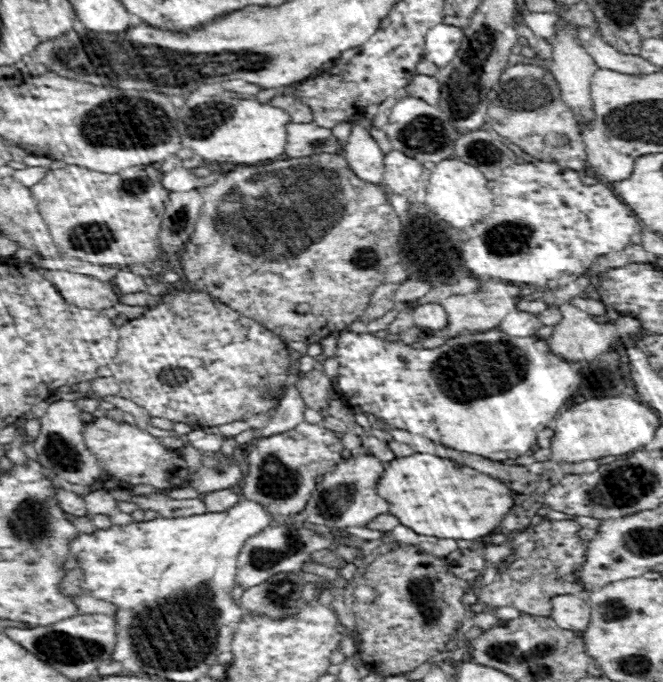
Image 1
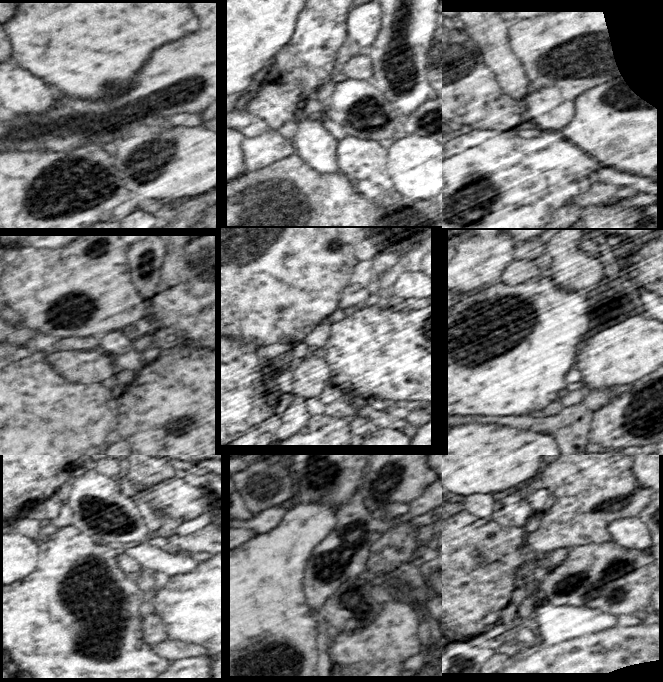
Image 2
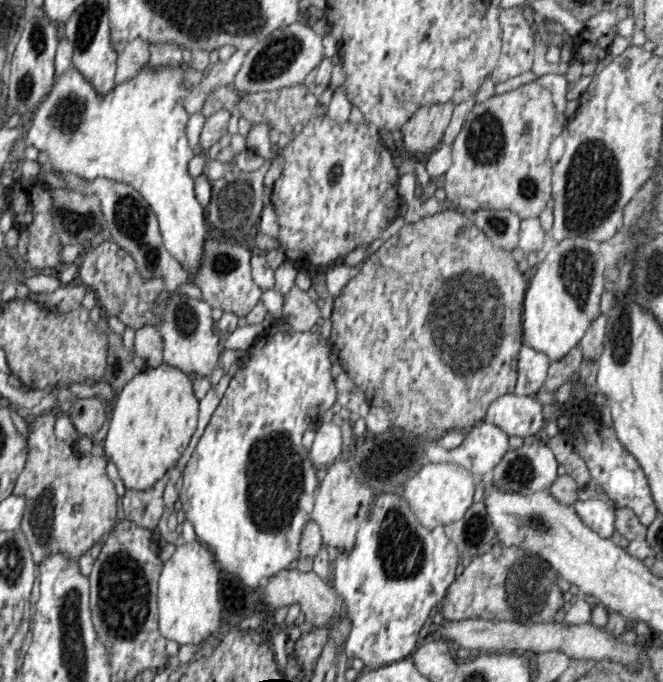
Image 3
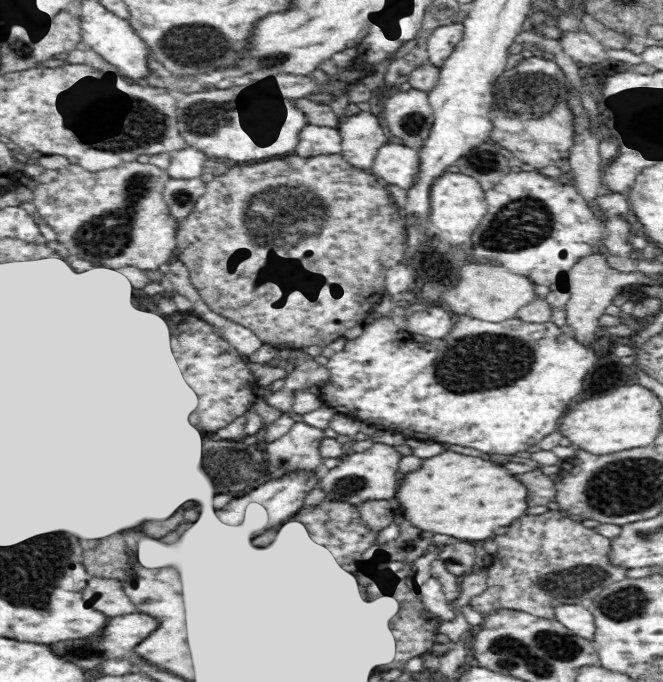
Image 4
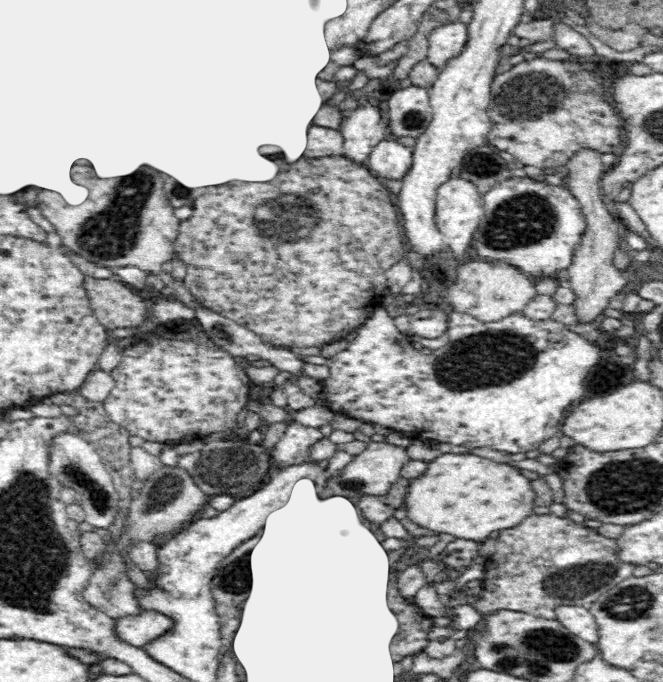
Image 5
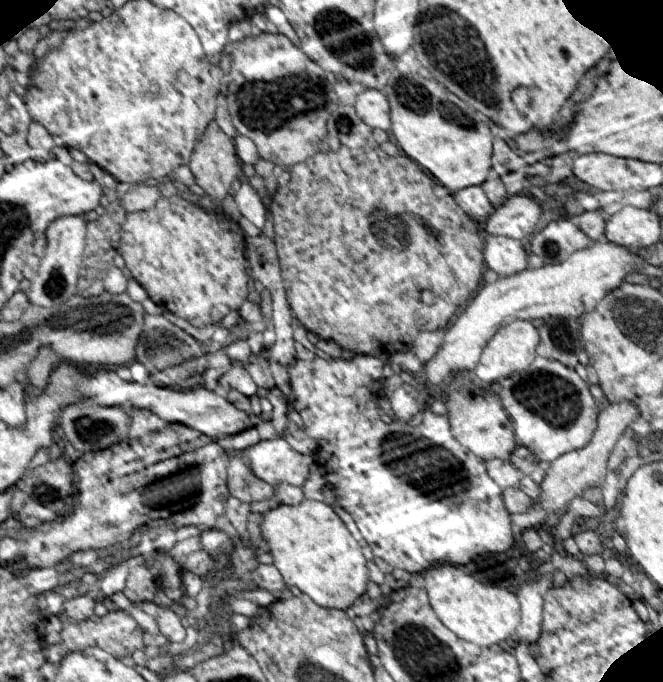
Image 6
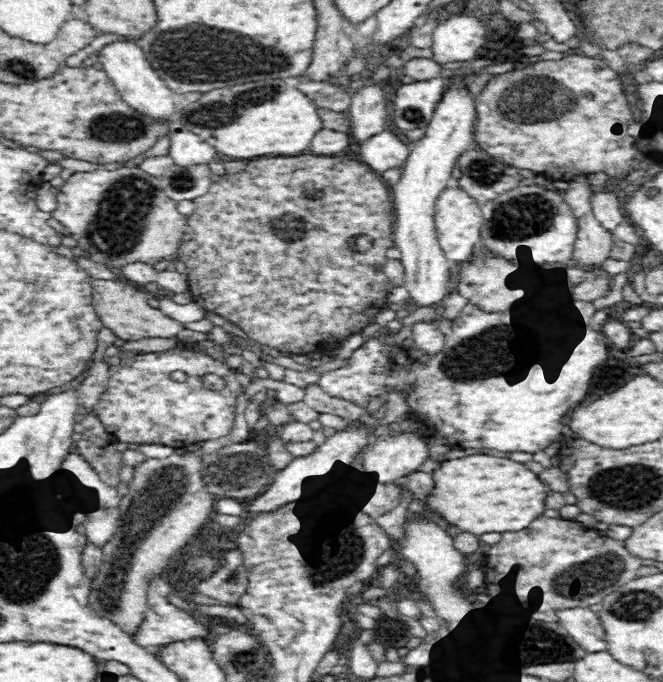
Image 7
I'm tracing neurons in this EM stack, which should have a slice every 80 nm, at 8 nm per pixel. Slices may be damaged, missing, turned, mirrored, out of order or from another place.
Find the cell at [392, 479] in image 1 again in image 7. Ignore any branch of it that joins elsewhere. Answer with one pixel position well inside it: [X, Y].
[478, 495]

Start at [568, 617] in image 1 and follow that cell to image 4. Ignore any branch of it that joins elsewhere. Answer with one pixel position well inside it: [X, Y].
[578, 619]

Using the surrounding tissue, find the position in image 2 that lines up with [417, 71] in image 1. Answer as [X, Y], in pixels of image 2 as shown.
[349, 56]

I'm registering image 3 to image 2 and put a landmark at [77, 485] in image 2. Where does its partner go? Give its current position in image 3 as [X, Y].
[323, 45]

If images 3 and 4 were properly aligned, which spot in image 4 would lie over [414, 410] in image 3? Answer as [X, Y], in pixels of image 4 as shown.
[380, 245]

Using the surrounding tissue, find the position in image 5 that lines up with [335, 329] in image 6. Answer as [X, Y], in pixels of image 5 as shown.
[325, 330]

